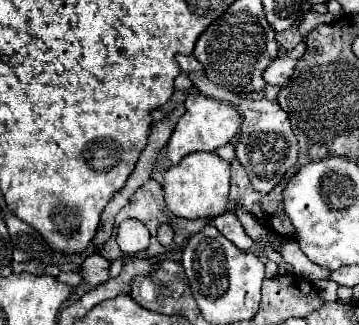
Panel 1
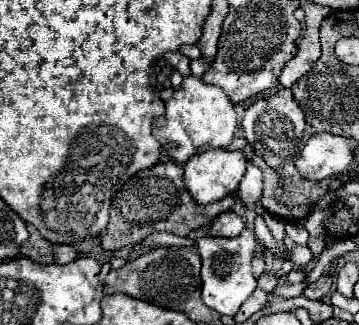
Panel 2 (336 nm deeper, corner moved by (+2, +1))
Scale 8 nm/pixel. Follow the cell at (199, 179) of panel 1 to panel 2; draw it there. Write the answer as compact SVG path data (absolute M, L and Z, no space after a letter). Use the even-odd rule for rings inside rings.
M210 149L190 157L184 165L186 189L194 195L194 201L208 205L234 193L244 171L246 157L242 151Z

